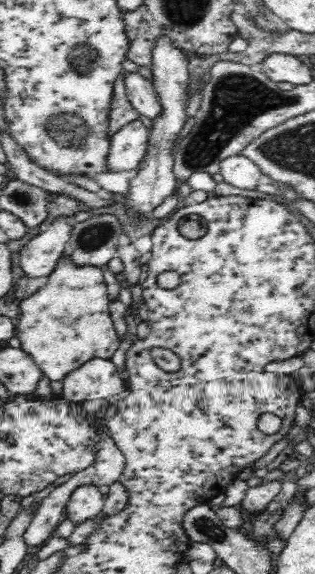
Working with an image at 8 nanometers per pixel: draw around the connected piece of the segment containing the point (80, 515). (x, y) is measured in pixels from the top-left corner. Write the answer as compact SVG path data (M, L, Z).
M93 484L80 485L73 491L66 505L67 519L77 523L91 521L104 509L103 493Z

